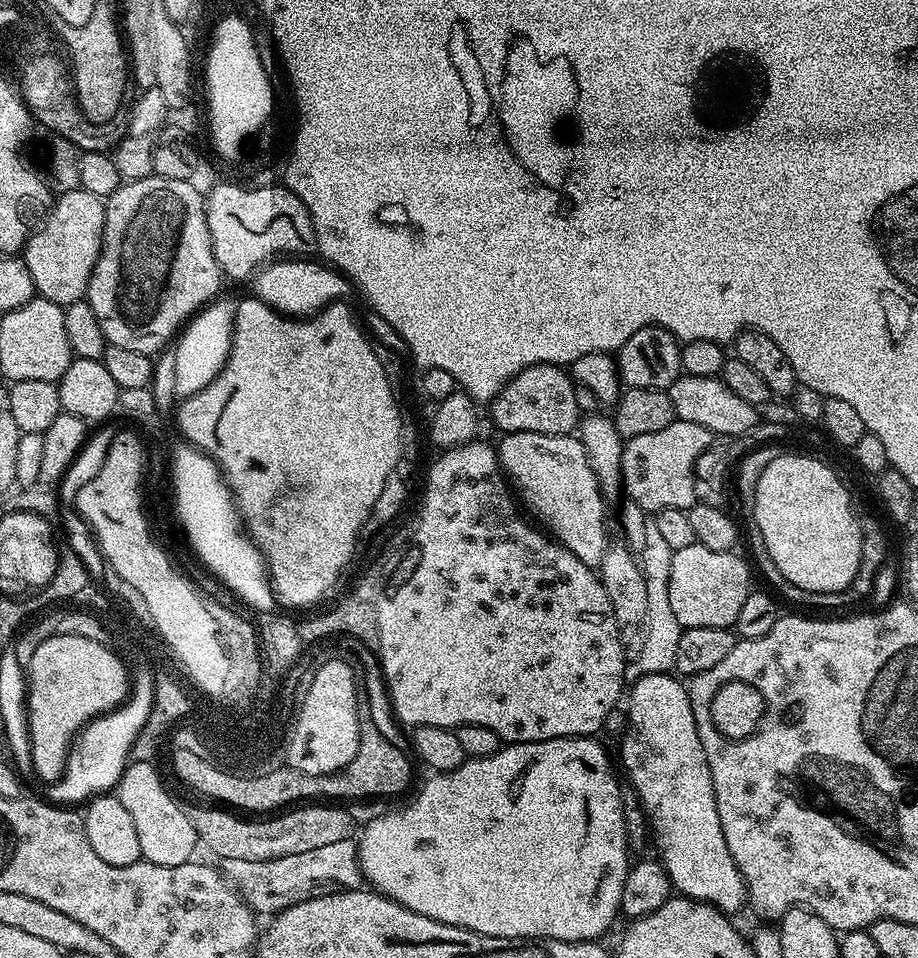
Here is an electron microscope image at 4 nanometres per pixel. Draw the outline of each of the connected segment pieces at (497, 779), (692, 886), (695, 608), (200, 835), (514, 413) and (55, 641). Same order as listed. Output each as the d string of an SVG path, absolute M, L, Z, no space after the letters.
M563 736L529 744L508 744L490 754L490 758L465 759L464 764L454 770L429 775L429 780L421 786L413 804L406 805L401 812L392 812L389 816L370 821L364 833L358 836L363 879L367 883L369 880L372 883L369 885L380 895L397 900L426 918L434 918L443 924L453 924L478 934L515 940L599 941L600 935L611 926L612 919L620 912L620 895L630 867L630 841L628 819L624 816L625 793L620 792L620 784L612 773L612 760L598 741L590 736Z
M666 672L646 674L631 685L626 704L627 700L628 733L620 748L620 760L628 771L628 780L633 788L631 791L644 810L651 839L653 836L660 847L658 859L679 895L703 904L713 904L720 912L733 914L746 904L744 875L738 870L722 834L722 822L718 818L718 806L714 798L714 782L706 762L706 750L702 750L701 729L696 727L685 681Z
M701 544L686 546L686 550L673 552L670 562L670 607L678 617L680 627L718 626L732 628L742 602L746 602L752 576L748 564L735 551L706 550Z
M324 802L309 804L312 804L309 808L296 806L291 810L269 815L267 818L245 818L243 815L233 814L220 806L189 807L187 813L190 826L194 826L196 831L197 841L203 847L205 844L214 855L220 856L221 861L230 858L246 858L247 860L282 858L286 854L302 854L305 850L315 850L321 846L333 844L333 842L342 842L353 835L352 816L344 809L347 807L329 806Z
M535 364L524 368L490 402L492 420L504 434L537 432L566 436L575 433L582 419L578 402L574 402L575 389L573 377L559 364Z
M51 636L49 640L39 641L35 646L37 648L32 652L32 661L26 664L28 733L35 779L45 780L44 784L49 786L64 773L69 748L77 735L78 726L84 726L96 717L119 709L125 703L130 672L115 653L90 638Z

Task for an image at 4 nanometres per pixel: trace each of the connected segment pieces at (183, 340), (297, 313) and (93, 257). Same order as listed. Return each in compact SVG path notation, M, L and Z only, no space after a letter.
M219 300L201 308L188 321L175 341L176 357L172 360L172 388L177 392L177 397L187 398L210 386L210 382L214 382L214 378L228 360L228 351L232 348L232 323L236 320L236 304L233 301Z
M284 258L281 260L273 261L266 267L263 267L255 277L257 299L263 301L264 304L270 305L281 315L293 316L302 318L305 316L313 315L320 311L320 309L329 306L344 298L344 294L350 289L349 281L335 269L324 265L323 263L316 264L314 262L306 262L304 258Z
M82 187L75 188L72 192L61 192L55 197L52 207L48 209L48 215L35 229L34 234L29 236L27 244L22 249L22 259L30 270L30 278L34 278L34 286L39 295L61 306L85 299L88 283L102 246L104 206L105 201L101 197L90 194Z

